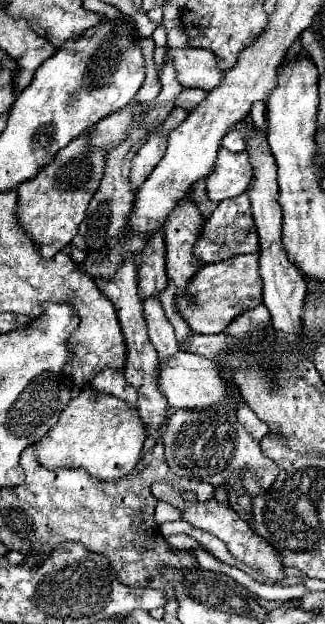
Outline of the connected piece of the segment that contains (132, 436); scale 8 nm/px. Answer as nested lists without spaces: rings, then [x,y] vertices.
[[[85,388],[61,412],[57,424],[35,444],[35,454],[45,468],[85,468],[99,480],[117,480],[129,474],[139,462],[147,428],[139,414],[131,414],[127,402],[111,398],[109,394],[95,394]]]

